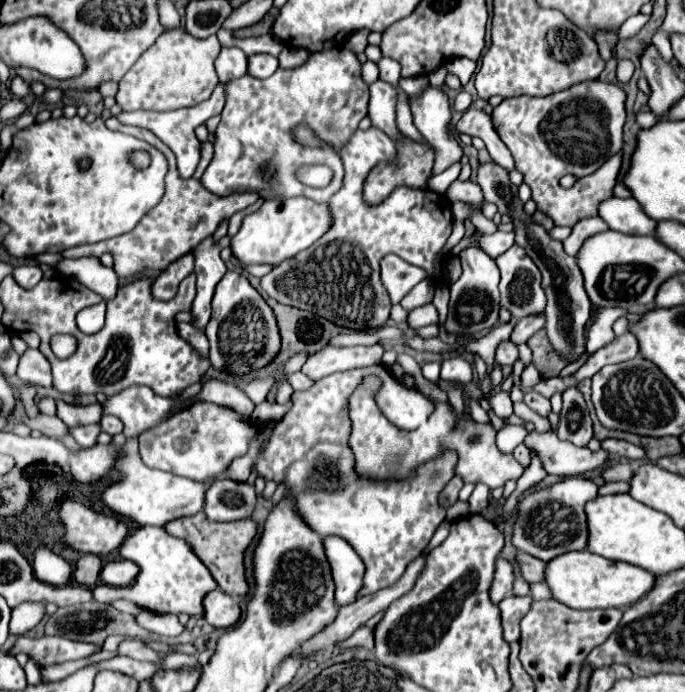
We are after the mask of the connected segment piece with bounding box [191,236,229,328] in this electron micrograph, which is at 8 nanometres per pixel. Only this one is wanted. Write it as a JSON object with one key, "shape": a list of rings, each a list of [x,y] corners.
{"shape":[[[227,236],[219,244],[215,244],[213,238],[209,238],[209,240],[203,240],[203,244],[197,246],[197,250],[193,250],[193,256],[195,256],[193,272],[197,274],[197,296],[195,296],[191,314],[195,316],[197,328],[207,326],[211,316],[211,300],[215,294],[215,286],[227,272],[227,266],[219,256],[221,248],[227,244],[229,244]]]}

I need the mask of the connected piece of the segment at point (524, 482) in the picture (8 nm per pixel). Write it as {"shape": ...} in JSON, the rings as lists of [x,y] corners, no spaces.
{"shape":[[[533,456],[533,458],[531,458],[531,464],[525,468],[523,476],[517,480],[517,490],[513,492],[513,494],[515,494],[515,500],[519,500],[519,496],[521,496],[523,492],[527,492],[533,484],[541,482],[545,476],[547,476],[547,472],[545,472],[541,460]]]}

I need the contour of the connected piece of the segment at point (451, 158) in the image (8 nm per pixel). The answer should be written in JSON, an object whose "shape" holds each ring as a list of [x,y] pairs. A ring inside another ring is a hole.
{"shape":[[[427,86],[419,96],[409,98],[409,108],[413,114],[413,124],[417,130],[437,148],[433,174],[443,172],[451,164],[459,162],[463,156],[461,146],[449,138],[447,124],[451,120],[451,104],[443,90]]]}

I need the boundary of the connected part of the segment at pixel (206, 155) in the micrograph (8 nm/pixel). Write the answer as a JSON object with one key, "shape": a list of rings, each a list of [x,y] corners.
{"shape":[[[205,140],[205,142],[201,144],[201,160],[199,160],[199,164],[197,164],[197,170],[193,172],[193,178],[195,178],[195,180],[201,178],[201,174],[203,174],[205,168],[209,166],[211,158],[213,158],[213,144],[211,144],[209,140]]]}

